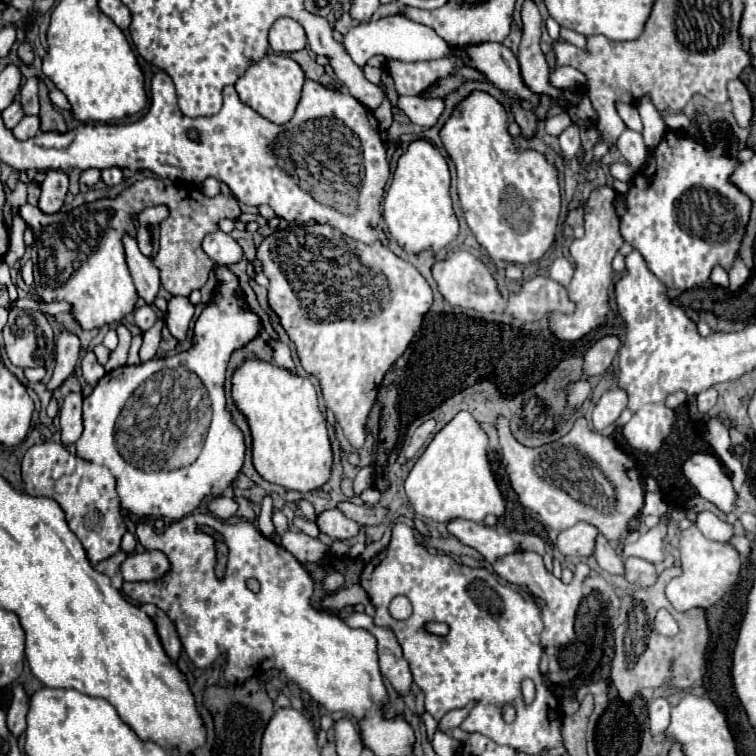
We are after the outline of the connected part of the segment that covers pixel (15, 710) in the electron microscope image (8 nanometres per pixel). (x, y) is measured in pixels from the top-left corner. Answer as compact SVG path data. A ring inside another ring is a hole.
M15 686L13 700L7 710L7 728L15 738L19 738L25 730L25 716L27 716L27 694L21 686Z

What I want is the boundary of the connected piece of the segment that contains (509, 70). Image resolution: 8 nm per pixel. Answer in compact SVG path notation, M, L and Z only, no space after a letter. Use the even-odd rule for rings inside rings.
M487 42L479 46L465 48L461 52L469 66L477 68L487 76L487 80L503 92L519 96L521 100L537 102L539 96L531 96L527 88L523 88L523 80L519 80L519 62L515 54L497 42Z

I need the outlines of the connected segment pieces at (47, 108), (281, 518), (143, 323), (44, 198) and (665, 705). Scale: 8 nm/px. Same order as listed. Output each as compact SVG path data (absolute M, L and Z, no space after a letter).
M39 82L39 100L41 100L41 112L39 112L41 130L43 132L67 132L63 116L53 108L49 100L49 90L45 82Z
M275 510L275 512L273 512L273 524L275 524L275 528L277 528L277 538L275 538L275 542L281 542L281 536L283 536L283 534L287 532L287 528L289 528L285 514L279 512L279 510Z
M145 304L145 306L141 306L141 308L135 310L135 324L141 328L141 332L149 330L155 324L155 320L157 320L157 316L155 316L155 312L153 312L151 306Z
M49 170L45 180L41 182L41 198L39 198L39 208L43 214L55 214L61 210L65 194L67 194L69 178L63 172Z
M657 698L649 704L649 732L653 736L659 736L667 730L669 718L671 718L671 706L667 698Z

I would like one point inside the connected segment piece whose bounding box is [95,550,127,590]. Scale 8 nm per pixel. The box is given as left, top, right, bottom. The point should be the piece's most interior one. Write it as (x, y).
(110, 567)

